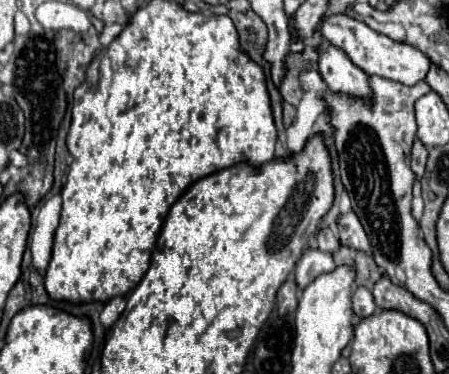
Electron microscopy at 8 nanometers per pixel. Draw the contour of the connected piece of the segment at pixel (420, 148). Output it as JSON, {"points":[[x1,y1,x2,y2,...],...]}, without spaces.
{"points":[[414,141,412,147,412,171,416,173,416,177,420,179,426,171,426,159,428,159,428,149,422,145,422,141]]}

